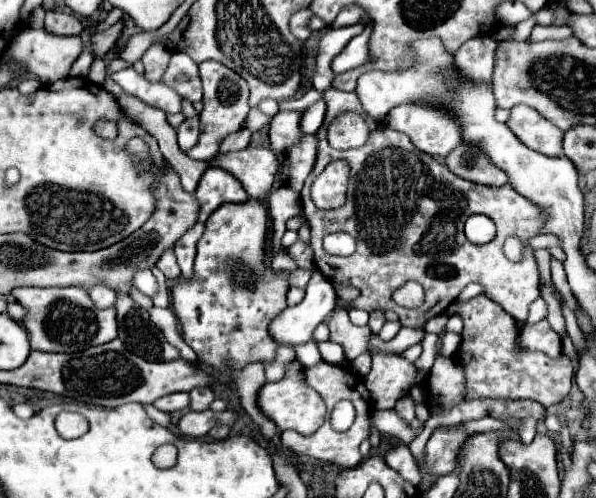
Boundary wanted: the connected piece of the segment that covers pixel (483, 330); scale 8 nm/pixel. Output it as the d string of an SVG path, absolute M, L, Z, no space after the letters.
M477 295L465 303L451 303L447 315L459 315L465 323L463 343L457 361L465 367L467 375L467 399L481 397L507 397L507 399L533 399L545 407L551 407L565 399L573 383L573 363L569 357L545 357L545 353L521 351L517 347L519 329L515 319L505 313L487 295Z

